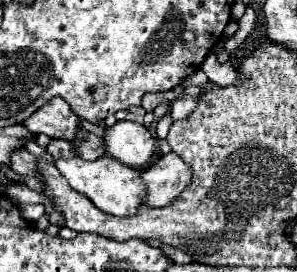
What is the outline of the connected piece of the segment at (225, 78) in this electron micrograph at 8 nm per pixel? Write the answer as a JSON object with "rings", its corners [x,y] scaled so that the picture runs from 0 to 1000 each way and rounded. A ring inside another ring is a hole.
{"rings":[[[704,199],[677,243],[677,257],[697,272],[697,287],[731,309],[731,316],[778,316],[791,309],[791,294],[805,287],[805,257],[798,243],[771,221],[737,235],[737,221],[724,213],[724,199]]]}

